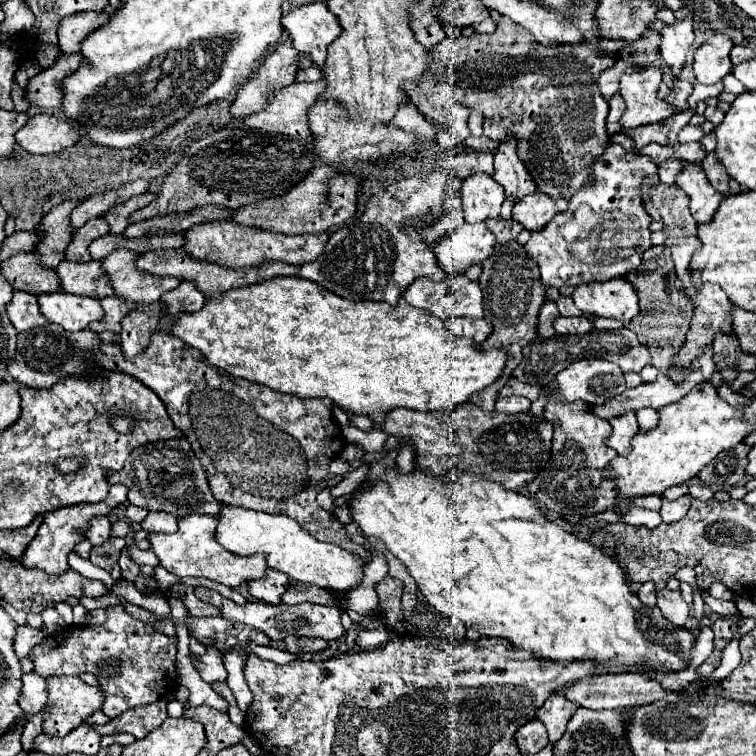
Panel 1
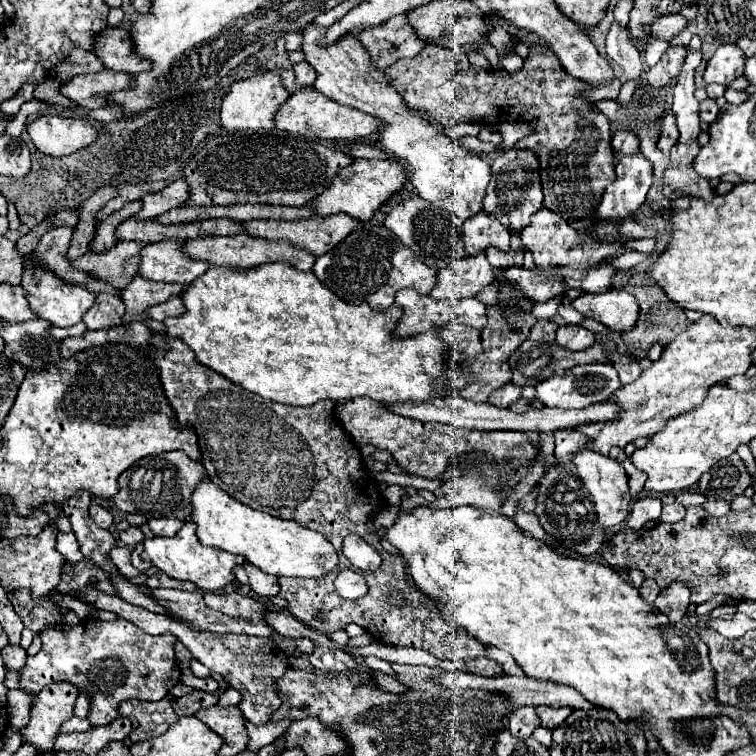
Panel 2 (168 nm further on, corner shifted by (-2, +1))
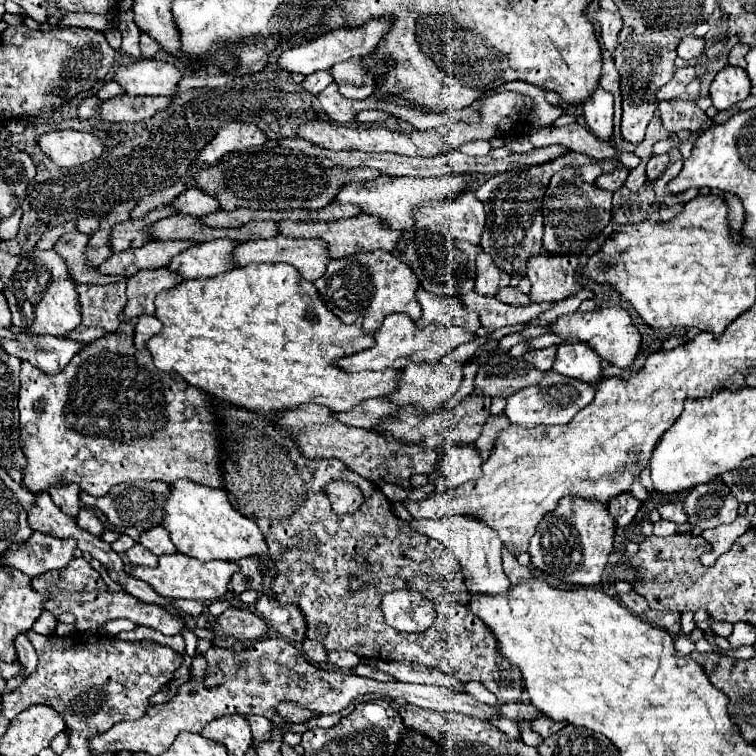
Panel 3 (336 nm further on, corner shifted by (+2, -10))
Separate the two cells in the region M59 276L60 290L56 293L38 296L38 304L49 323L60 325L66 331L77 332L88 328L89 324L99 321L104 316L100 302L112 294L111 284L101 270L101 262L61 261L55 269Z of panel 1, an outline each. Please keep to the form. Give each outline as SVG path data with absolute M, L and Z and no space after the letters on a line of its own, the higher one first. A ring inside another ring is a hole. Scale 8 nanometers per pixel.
M61 261L55 269L60 290L73 296L89 297L101 302L112 294L111 284L101 270L101 262Z
M62 290L38 296L38 304L41 313L49 323L60 325L66 331L81 331L88 328L90 323L99 321L104 316L103 308L101 308L99 301L89 297L73 296Z

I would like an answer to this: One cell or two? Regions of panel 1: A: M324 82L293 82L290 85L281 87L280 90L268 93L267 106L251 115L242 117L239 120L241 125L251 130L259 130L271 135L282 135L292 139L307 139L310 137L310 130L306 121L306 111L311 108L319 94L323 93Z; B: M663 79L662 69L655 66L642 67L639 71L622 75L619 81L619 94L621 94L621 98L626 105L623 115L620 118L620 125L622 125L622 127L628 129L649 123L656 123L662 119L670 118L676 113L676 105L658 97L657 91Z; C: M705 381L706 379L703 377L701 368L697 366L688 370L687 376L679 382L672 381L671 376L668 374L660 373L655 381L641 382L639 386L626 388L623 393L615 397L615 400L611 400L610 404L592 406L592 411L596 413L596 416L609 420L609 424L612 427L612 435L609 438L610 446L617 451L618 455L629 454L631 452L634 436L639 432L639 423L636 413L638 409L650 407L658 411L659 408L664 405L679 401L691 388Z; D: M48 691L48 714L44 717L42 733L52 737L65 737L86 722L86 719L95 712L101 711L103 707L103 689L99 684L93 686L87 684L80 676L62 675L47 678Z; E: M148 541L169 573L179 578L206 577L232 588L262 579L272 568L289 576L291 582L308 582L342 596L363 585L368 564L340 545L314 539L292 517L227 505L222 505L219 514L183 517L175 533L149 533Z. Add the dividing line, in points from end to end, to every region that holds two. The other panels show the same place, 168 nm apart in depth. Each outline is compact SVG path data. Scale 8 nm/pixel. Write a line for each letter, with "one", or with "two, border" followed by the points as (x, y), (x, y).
A: one
B: one
C: two, border (635, 411), (630, 409), (621, 415), (611, 416), (607, 419)
D: one
E: two, border (218, 514), (216, 540), (237, 554), (260, 552), (268, 567)

